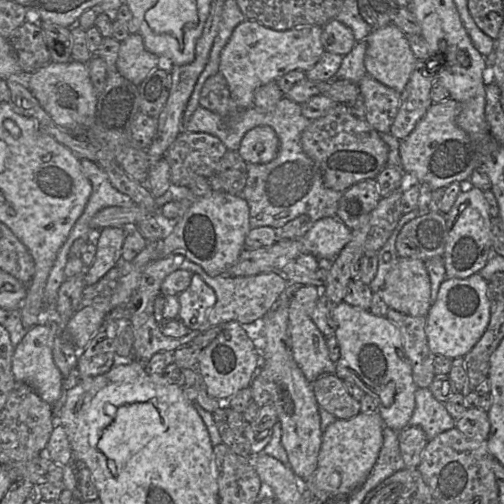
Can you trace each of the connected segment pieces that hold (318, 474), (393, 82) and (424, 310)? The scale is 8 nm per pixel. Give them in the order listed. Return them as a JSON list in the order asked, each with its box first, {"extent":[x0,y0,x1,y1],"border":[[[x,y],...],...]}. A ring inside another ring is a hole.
[{"extent":[307,412,384,496],"border":[[[360,412],[348,420],[336,419],[322,432],[317,468],[307,487],[331,494],[349,496],[369,476],[383,445],[384,422],[379,413]]]},{"extent":[365,23,416,93],"border":[[[390,23],[372,30],[366,41],[365,68],[368,75],[402,93],[416,63],[406,34]]]},{"extent":[383,258,431,317],"border":[[[399,258],[388,272],[383,286],[384,301],[390,309],[409,316],[426,317],[431,307],[431,284],[425,262],[413,258]]]}]

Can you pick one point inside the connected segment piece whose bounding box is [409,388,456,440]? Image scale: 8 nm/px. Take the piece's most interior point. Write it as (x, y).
(429, 414)

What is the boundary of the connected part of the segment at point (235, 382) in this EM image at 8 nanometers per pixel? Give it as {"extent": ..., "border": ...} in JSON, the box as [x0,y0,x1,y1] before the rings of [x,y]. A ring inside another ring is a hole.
{"extent":[198,321,260,401],"border":[[[229,321],[221,325],[220,333],[202,349],[198,371],[208,395],[219,401],[225,401],[241,389],[250,386],[260,366],[260,354],[240,323]]]}

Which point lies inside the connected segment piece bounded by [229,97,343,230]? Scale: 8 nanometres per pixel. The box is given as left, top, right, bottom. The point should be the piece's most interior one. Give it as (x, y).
(291, 185)

